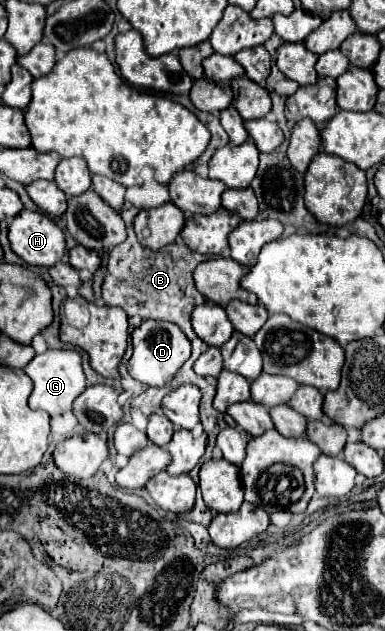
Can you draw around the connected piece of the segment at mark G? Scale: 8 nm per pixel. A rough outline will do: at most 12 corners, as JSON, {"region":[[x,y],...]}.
{"region":[[47,350],[25,374],[29,406],[51,416],[85,390],[81,354]]}

